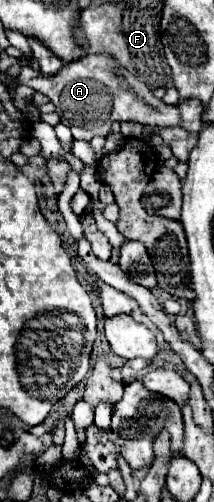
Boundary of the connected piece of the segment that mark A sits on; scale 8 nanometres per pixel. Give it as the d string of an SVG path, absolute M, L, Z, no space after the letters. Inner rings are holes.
M86 54L80 60L66 64L60 72L46 76L32 70L28 64L22 66L20 78L22 84L34 88L36 92L46 94L60 122L72 130L76 140L92 140L94 136L108 136L112 122L134 122L142 126L182 126L178 106L168 106L162 100L154 98L150 88L138 82L124 66L116 60L108 60L104 54Z

